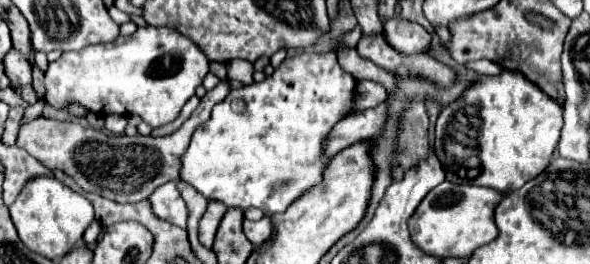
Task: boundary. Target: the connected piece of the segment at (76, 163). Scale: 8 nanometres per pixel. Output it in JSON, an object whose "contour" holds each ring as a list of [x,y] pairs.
{"contour":[[[227,79],[219,81],[219,85],[201,99],[199,107],[193,111],[193,115],[171,135],[165,137],[143,137],[143,135],[113,135],[103,133],[93,127],[81,127],[79,123],[71,121],[53,121],[45,117],[37,117],[29,123],[25,123],[19,131],[17,145],[23,147],[27,153],[31,153],[35,159],[39,159],[49,169],[63,169],[67,175],[71,175],[77,185],[83,191],[97,193],[101,197],[107,197],[117,203],[137,203],[147,199],[157,187],[177,181],[177,171],[181,171],[181,155],[185,153],[185,147],[189,147],[189,139],[201,123],[205,123],[211,115],[213,105],[223,101],[231,91],[231,85]]]}

